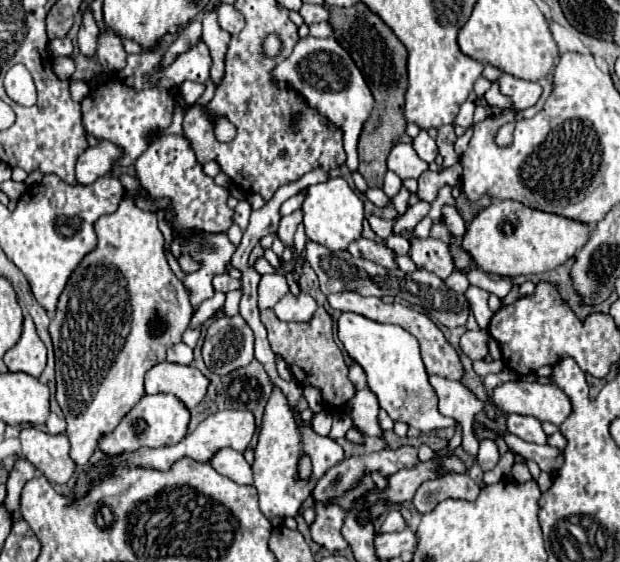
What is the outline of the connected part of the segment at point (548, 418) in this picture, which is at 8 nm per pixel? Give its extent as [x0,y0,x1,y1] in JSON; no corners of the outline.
[495,380,573,424]

